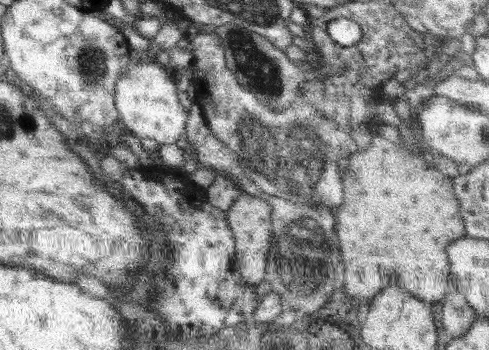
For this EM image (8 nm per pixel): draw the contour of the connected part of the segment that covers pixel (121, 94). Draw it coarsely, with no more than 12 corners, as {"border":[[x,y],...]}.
{"border":[[163,59],[131,62],[114,105],[139,138],[173,144],[189,114]]}

